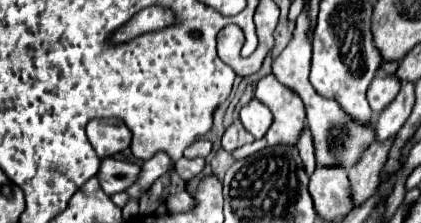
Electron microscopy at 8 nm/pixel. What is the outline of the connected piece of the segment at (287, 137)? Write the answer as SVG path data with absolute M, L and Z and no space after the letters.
M267 74L265 78L259 80L257 84L257 90L255 90L255 98L259 102L263 102L265 106L269 106L269 110L273 112L273 124L269 128L269 132L261 138L261 140L255 140L253 144L249 146L243 146L239 150L233 152L235 158L245 158L245 156L251 156L263 148L269 148L269 146L279 146L279 144L287 144L287 146L297 146L297 140L301 136L301 132L305 130L305 106L301 102L301 98L293 92L293 90L287 90L287 86L283 86L273 74Z

